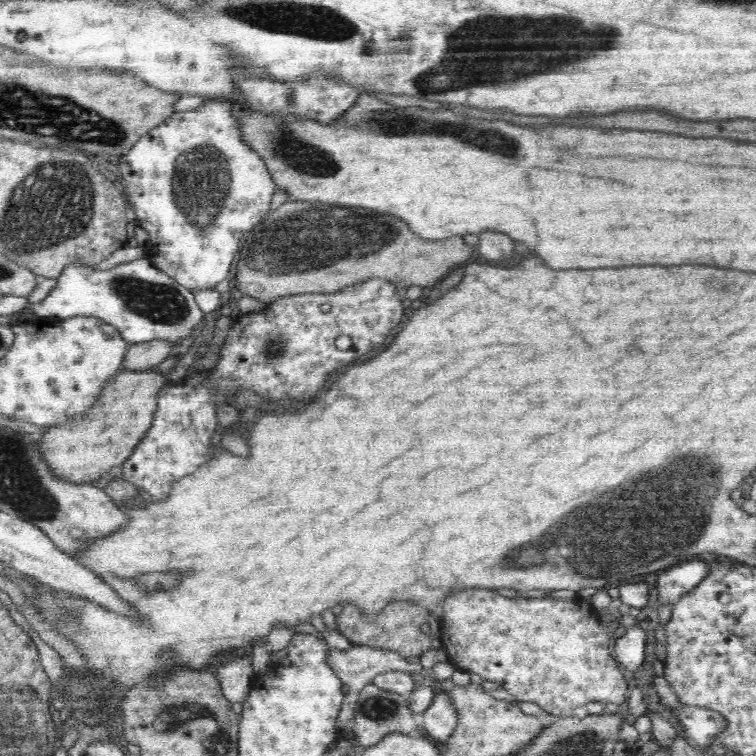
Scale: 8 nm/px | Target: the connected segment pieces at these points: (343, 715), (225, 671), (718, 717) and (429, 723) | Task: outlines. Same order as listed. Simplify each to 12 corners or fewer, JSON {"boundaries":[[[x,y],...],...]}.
{"boundaries":[[[349,646],[328,649],[328,667],[348,687],[336,718],[353,732],[359,692],[375,676],[419,673],[415,659],[392,650]],[[239,654],[215,672],[224,696],[244,702],[253,658]],[[685,703],[670,711],[693,746],[709,749],[726,730],[718,711]],[[436,689],[419,732],[444,744],[456,730],[455,706]]]}

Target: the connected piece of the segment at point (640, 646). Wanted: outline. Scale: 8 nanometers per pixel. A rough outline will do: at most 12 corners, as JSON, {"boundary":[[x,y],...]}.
{"boundary":[[627,624],[614,641],[616,659],[630,672],[646,658],[646,634]]}

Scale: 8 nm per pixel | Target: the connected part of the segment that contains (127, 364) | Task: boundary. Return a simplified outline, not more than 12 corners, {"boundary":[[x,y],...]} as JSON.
{"boundary":[[165,341],[130,344],[121,370],[150,370],[176,355]]}

